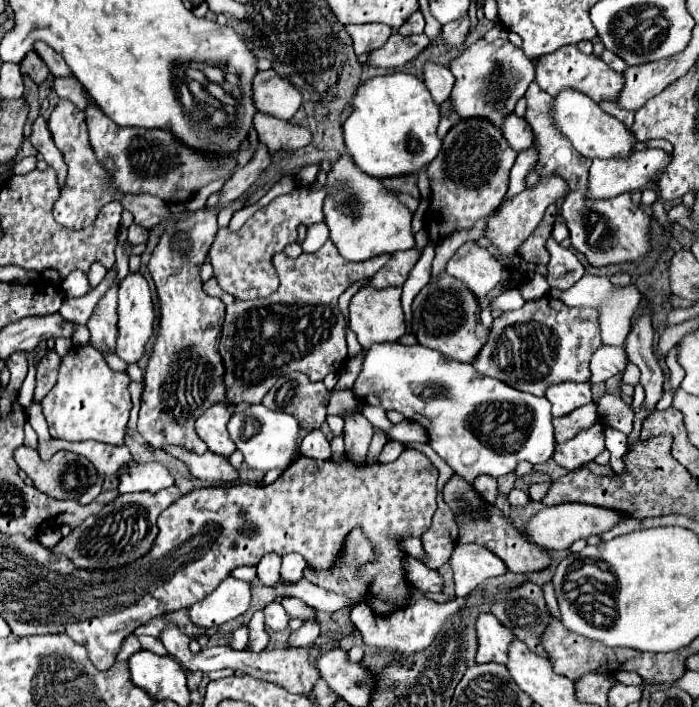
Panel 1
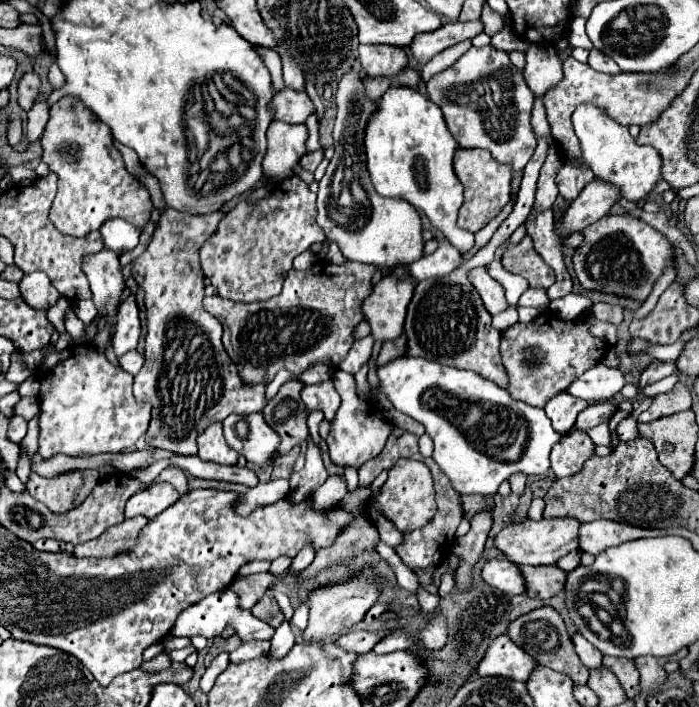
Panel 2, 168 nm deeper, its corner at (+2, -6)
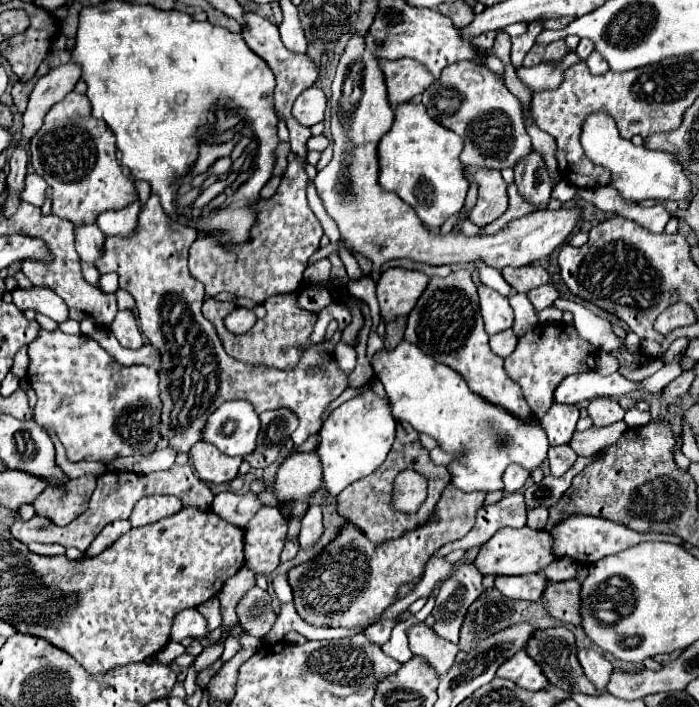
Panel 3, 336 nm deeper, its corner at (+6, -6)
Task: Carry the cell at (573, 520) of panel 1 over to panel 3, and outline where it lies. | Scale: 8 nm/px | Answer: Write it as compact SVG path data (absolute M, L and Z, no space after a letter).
M531 527L521 529L499 529L477 553L473 565L479 569L479 573L485 575L527 575L527 573L539 573L543 571L553 559L553 541L549 539L547 531L535 531Z

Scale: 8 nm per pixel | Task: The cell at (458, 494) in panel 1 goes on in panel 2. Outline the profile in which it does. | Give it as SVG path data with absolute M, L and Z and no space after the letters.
M517 565L525 579L525 595L535 599L549 599L563 589L565 571L557 565Z

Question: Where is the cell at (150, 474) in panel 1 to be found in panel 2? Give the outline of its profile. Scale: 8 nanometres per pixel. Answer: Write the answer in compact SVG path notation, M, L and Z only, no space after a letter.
M153 483L147 489L139 491L137 495L129 497L125 505L125 517L145 515L153 519L161 511L165 511L169 505L173 505L179 499L179 493L169 483Z

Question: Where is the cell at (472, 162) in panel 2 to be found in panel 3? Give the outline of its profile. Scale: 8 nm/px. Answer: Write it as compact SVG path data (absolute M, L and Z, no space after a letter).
M477 169L475 173L467 173L467 179L475 179L479 183L479 199L473 207L469 219L477 227L485 227L501 217L507 209L507 183L503 181L499 171L493 169Z

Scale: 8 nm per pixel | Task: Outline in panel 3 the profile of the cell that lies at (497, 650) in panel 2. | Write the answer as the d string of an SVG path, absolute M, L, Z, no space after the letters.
M521 651L521 655L515 655L513 659L505 661L497 669L497 677L505 677L505 679L513 681L515 685L529 689L529 691L541 691L549 685L541 667L525 651Z

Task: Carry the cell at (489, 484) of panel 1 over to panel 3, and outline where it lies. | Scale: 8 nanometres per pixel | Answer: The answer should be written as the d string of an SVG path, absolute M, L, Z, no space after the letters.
M471 563L459 565L457 571L451 575L451 579L447 579L441 589L439 595L435 599L435 607L431 611L431 615L435 617L435 625L433 631L455 643L459 641L459 629L463 625L465 613L469 609L469 605L483 593L483 585L481 585L481 575L477 575L477 571L473 571Z

